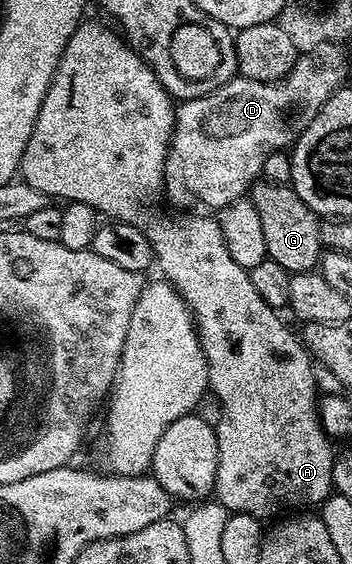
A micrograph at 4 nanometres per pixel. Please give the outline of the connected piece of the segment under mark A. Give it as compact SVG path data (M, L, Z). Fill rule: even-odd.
M90 18L83 19L82 23L78 25L77 30L72 34L72 38L68 38L68 46L64 46L64 54L60 58L60 62L56 66L56 70L54 71L54 77L52 78L52 82L48 86L48 90L44 94L44 102L40 106L40 114L36 118L36 126L32 130L32 138L28 138L28 142L24 146L24 154L22 155L22 166L20 169L21 179L28 185L32 186L36 190L40 190L44 194L48 194L51 198L58 202L69 202L75 204L76 202L84 202L88 206L92 206L98 213L100 213L103 217L113 218L116 220L123 220L124 222L128 222L129 224L136 224L139 226L144 225L144 231L146 233L146 237L148 238L148 242L152 246L152 250L154 251L154 258L156 261L157 271L164 277L166 283L171 284L172 287L178 291L182 295L183 302L189 306L190 315L194 317L194 326L198 329L198 341L200 342L200 346L204 350L204 358L208 362L208 378L210 379L210 387L209 391L214 392L216 394L216 398L220 402L220 406L222 407L222 413L220 414L220 422L216 426L216 431L218 434L218 465L216 466L216 478L214 479L214 491L213 495L216 497L217 503L225 506L227 513L233 514L235 512L239 512L240 514L252 514L253 516L257 516L259 518L267 518L266 516L272 516L271 518L277 517L279 514L285 513L287 510L302 510L307 506L305 504L314 504L314 506L320 506L325 502L326 499L332 494L332 489L334 488L334 462L336 459L336 448L333 448L331 437L326 435L325 430L322 428L321 418L319 416L319 401L320 396L319 393L315 389L315 384L313 380L313 368L315 366L315 361L312 359L309 352L307 352L305 345L302 343L301 339L297 335L294 336L290 333L290 328L285 324L284 321L281 320L279 313L272 306L268 306L268 302L264 302L264 298L260 298L260 294L256 294L256 290L252 287L252 278L250 277L249 271L247 269L241 268L240 266L236 266L236 261L232 259L232 254L228 254L228 248L224 246L224 234L220 234L220 226L218 225L217 219L213 215L210 214L202 214L206 216L150 216L146 220L146 208L142 205L142 200L150 200L154 196L154 192L162 192L164 188L164 177L166 174L166 153L170 150L170 136L174 133L174 114L176 111L175 101L168 95L168 93L164 90L164 86L160 81L156 78L156 74L144 63L140 57L136 55L130 49L130 45L126 43L125 39L113 27L109 28L106 24L101 24L98 20L90 20Z

